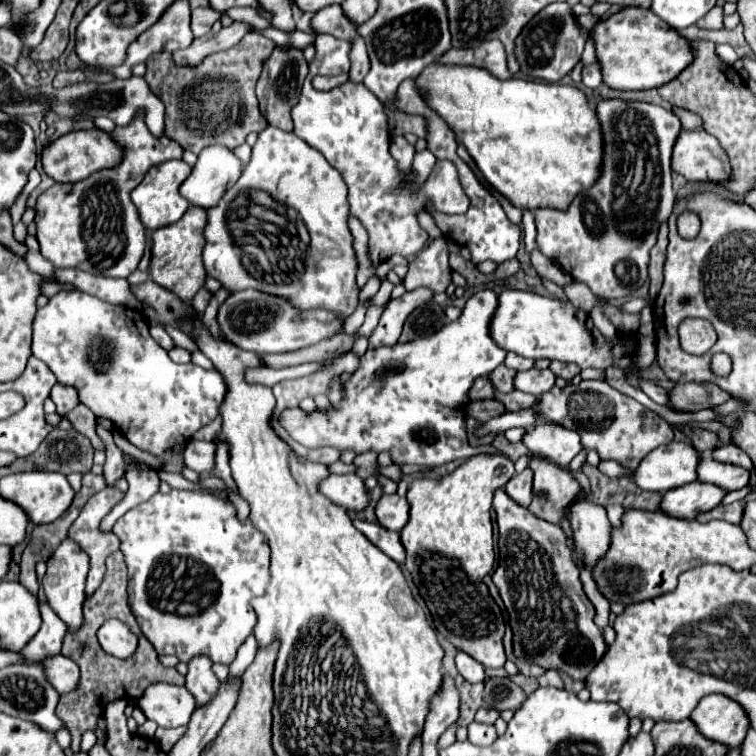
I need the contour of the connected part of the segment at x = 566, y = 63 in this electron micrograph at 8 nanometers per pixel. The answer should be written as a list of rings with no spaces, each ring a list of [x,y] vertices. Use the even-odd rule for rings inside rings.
[[[551,3],[539,11],[515,39],[515,57],[521,65],[521,73],[531,79],[561,81],[581,59],[589,31],[583,29],[567,3]]]

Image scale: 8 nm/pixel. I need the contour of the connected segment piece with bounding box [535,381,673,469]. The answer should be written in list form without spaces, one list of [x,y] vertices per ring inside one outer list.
[[[581,381],[579,385],[567,385],[565,389],[553,387],[539,397],[535,411],[539,417],[547,417],[577,431],[581,435],[583,449],[595,449],[603,461],[613,459],[623,463],[627,469],[635,469],[655,447],[669,445],[673,441],[673,427],[663,417],[609,387],[607,381]]]

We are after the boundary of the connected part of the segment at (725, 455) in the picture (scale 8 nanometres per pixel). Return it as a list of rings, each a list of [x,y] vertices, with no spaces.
[[[719,445],[717,451],[713,451],[713,459],[721,461],[721,463],[739,465],[739,467],[745,467],[747,471],[753,471],[749,455],[745,451],[741,451],[739,447],[733,447],[733,445]]]

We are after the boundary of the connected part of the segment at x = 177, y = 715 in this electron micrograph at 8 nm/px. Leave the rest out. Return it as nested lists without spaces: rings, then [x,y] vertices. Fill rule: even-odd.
[[[153,683],[145,689],[137,707],[159,727],[179,727],[189,723],[189,717],[195,711],[195,699],[185,687]]]

